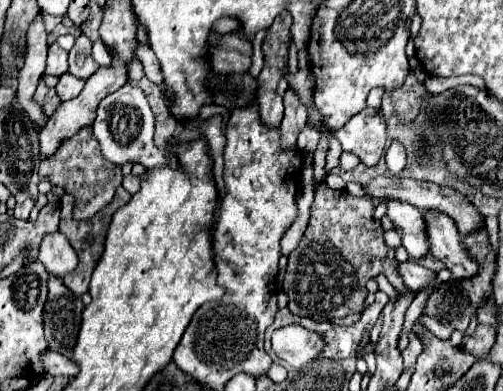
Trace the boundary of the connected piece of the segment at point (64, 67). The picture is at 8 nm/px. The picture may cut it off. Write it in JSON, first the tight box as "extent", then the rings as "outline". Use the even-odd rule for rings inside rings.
{"extent":[46,43,68,75],"outline":[[[56,43],[50,45],[48,61],[46,61],[46,75],[62,75],[66,71],[68,71],[68,53]]]}

